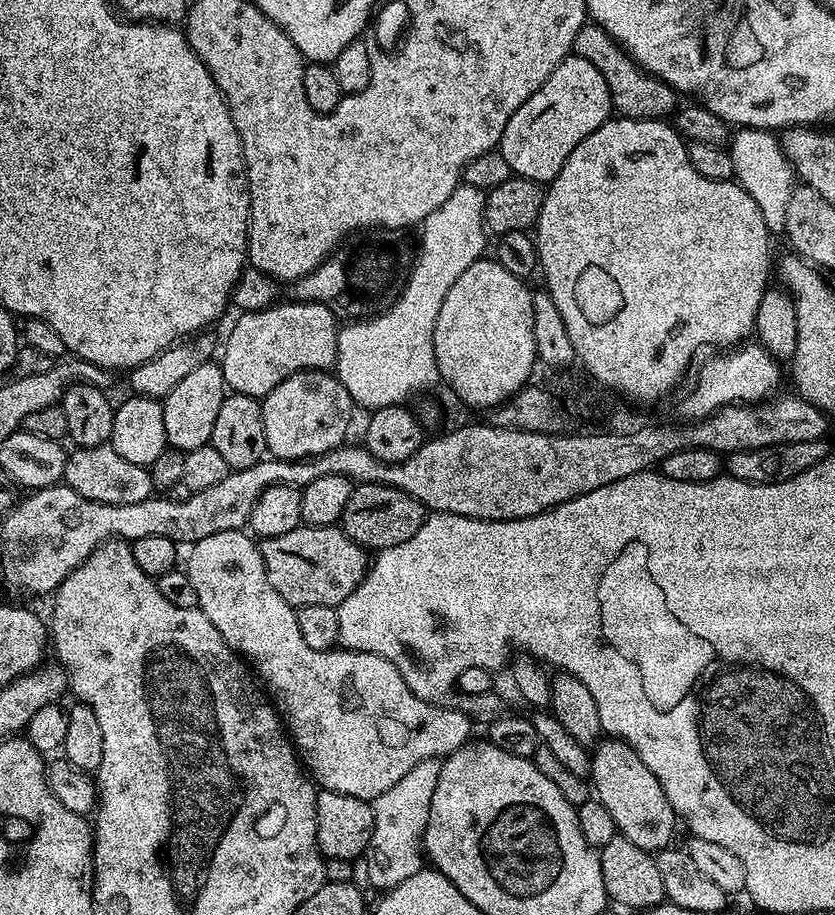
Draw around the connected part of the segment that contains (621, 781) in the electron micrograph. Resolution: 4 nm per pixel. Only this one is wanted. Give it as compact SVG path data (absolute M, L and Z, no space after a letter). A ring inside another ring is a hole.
M604 738L595 745L591 757L590 784L595 799L600 800L606 810L610 810L617 833L634 842L634 846L644 852L655 854L669 847L673 843L672 831L678 825L676 811L670 806L658 778L650 774L636 751L619 738Z

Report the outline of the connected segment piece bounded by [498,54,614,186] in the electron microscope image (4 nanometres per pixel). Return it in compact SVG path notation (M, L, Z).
M570 54L542 82L542 86L506 122L498 151L519 179L532 180L541 186L551 184L552 179L562 170L570 150L578 146L598 126L602 126L613 115L614 109L606 78L598 74L597 68L586 58Z

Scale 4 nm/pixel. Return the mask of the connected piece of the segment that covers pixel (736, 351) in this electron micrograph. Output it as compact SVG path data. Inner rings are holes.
M744 342L731 350L721 351L713 360L708 360L700 369L692 385L680 396L676 412L681 421L701 420L727 404L755 404L769 399L780 384L781 361L758 342ZM776 388L776 389L775 389Z

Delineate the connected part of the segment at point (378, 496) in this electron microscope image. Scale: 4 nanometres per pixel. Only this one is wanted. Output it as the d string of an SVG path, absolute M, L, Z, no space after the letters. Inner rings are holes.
M356 484L350 502L346 502L346 510L342 510L339 527L365 550L379 550L398 546L398 542L406 542L406 538L418 534L418 526L422 526L424 519L424 505L410 494L385 484Z

